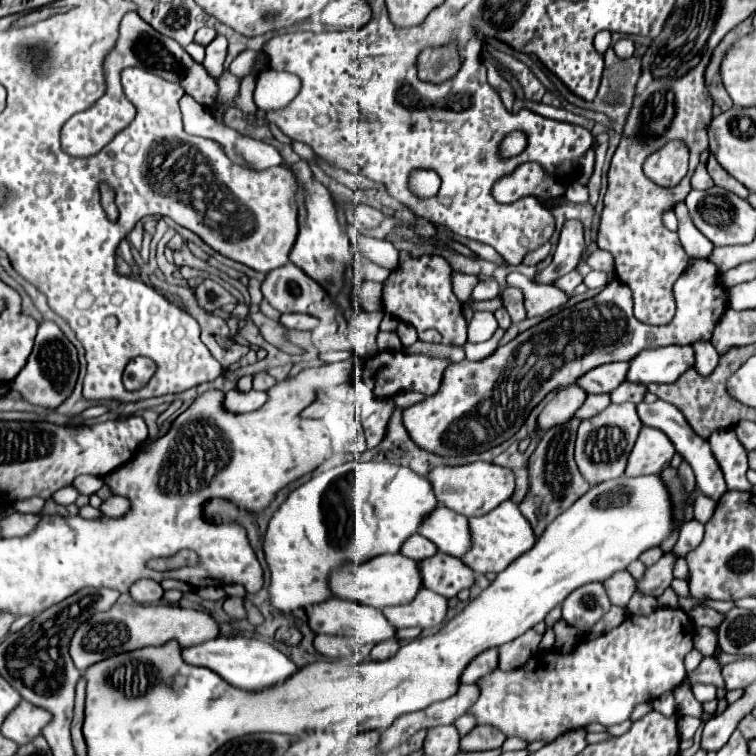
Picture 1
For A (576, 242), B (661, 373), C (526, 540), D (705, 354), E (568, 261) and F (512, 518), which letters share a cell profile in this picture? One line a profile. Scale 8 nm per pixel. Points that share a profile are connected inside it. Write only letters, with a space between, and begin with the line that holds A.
A E
B
C F
D

